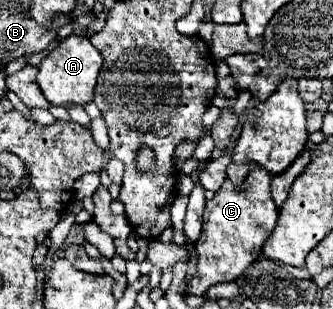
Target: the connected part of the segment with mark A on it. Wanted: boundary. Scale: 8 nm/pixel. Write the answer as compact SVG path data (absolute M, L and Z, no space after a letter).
M68 35L66 39L62 39L56 45L54 51L48 53L46 59L42 59L42 63L38 67L38 85L44 93L44 97L52 105L62 105L62 107L66 107L70 103L84 105L94 95L94 85L96 85L100 67L102 67L102 55L90 43L90 39L84 35Z

